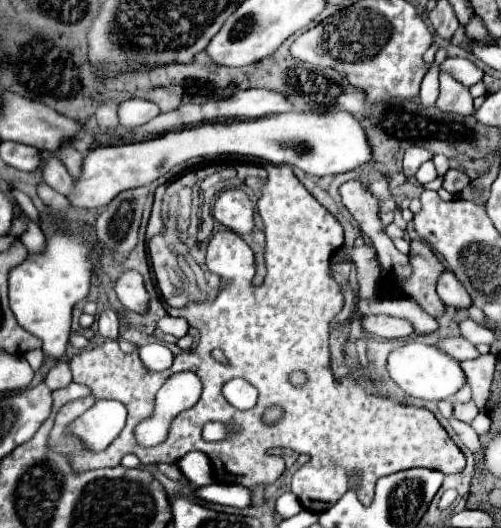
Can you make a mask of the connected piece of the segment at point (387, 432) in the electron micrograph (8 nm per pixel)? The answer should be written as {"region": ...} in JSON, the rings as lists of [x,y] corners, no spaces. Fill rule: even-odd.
{"region":[[[269,166],[269,180],[261,188],[257,210],[265,232],[267,276],[263,284],[253,284],[253,270],[235,270],[235,278],[223,282],[213,302],[189,304],[185,308],[165,306],[169,316],[181,316],[189,326],[201,330],[201,338],[195,350],[175,356],[175,364],[161,374],[145,372],[139,352],[123,352],[115,340],[73,356],[69,362],[73,382],[93,388],[93,396],[73,400],[59,410],[49,446],[65,454],[77,470],[117,466],[125,454],[135,454],[141,464],[174,463],[185,452],[201,450],[209,456],[217,474],[233,476],[221,478],[221,482],[235,480],[247,488],[267,488],[281,476],[281,458],[271,456],[267,450],[287,446],[294,452],[311,454],[311,460],[293,478],[293,494],[311,512],[323,512],[343,496],[343,476],[351,470],[363,474],[363,486],[359,490],[363,506],[373,502],[375,482],[381,476],[407,468],[431,468],[443,474],[461,472],[465,468],[463,452],[427,408],[405,406],[381,394],[379,386],[369,378],[367,368],[355,366],[341,378],[335,378],[331,372],[329,334],[341,310],[341,288],[333,280],[329,265],[331,255],[344,242],[341,224],[305,190],[289,166]],[[216,348],[223,350],[227,363],[221,364],[211,356],[211,350]],[[181,370],[193,370],[203,382],[199,402],[173,418],[165,442],[151,448],[137,444],[135,426],[151,416],[157,390],[169,376]],[[297,370],[307,376],[303,386],[295,386],[289,380]],[[236,377],[243,377],[259,390],[255,408],[237,410],[225,400],[223,386]],[[95,396],[119,400],[129,412],[125,432],[101,452],[87,450],[75,436],[67,434],[69,424],[93,406]],[[271,406],[279,406],[283,416],[275,426],[265,426],[263,412]],[[209,420],[229,422],[237,426],[239,434],[225,442],[205,442],[201,428]]]}

